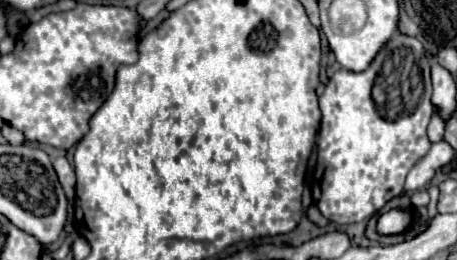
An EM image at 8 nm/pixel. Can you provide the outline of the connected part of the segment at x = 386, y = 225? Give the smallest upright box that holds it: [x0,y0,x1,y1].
[377,208,415,236]

